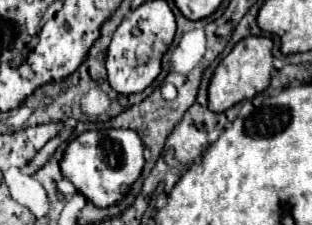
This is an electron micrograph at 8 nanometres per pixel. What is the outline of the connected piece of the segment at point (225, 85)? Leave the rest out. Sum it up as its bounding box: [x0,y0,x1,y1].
[207,36,273,112]

